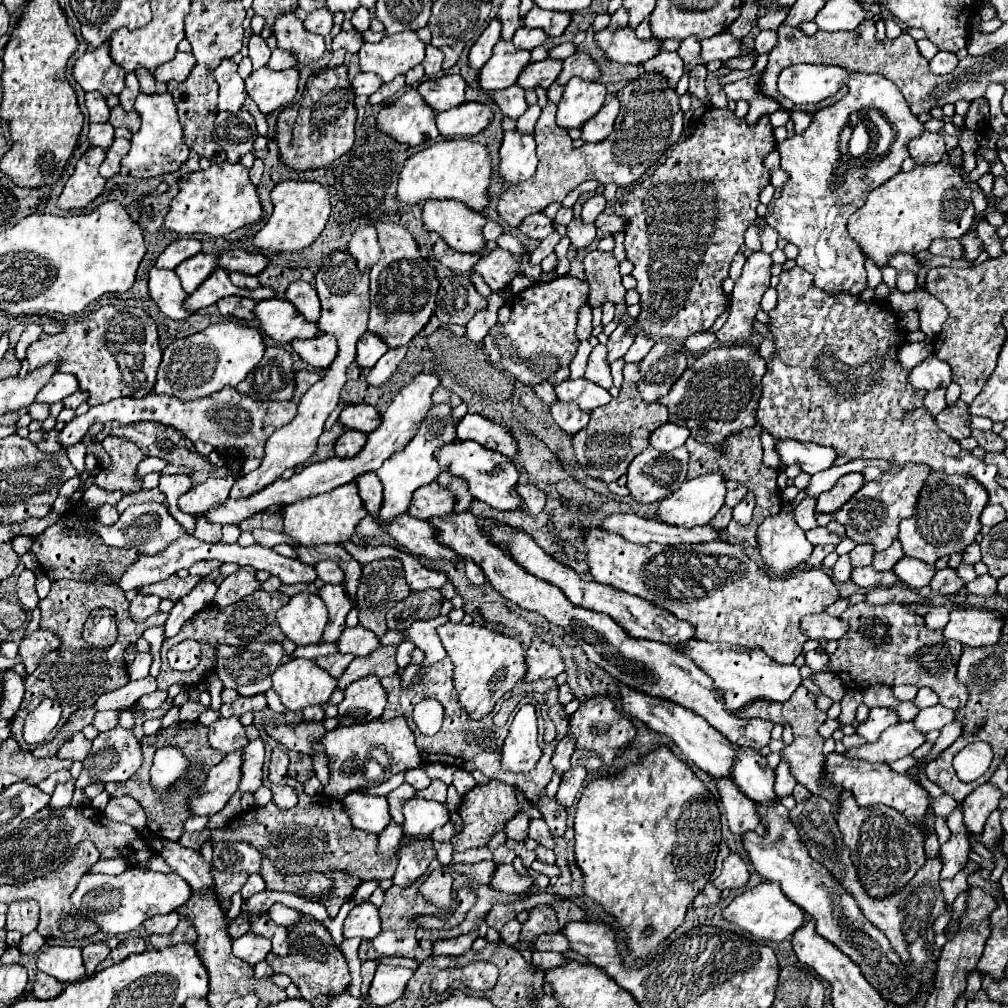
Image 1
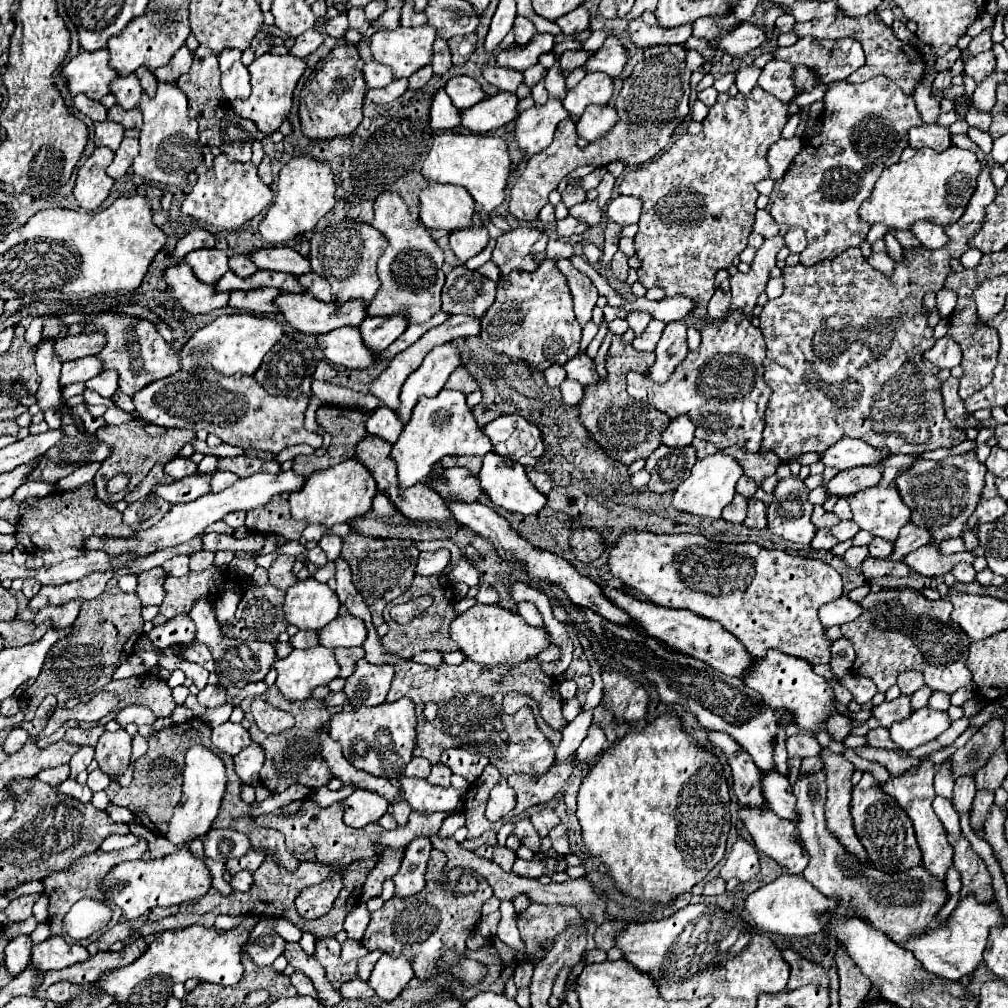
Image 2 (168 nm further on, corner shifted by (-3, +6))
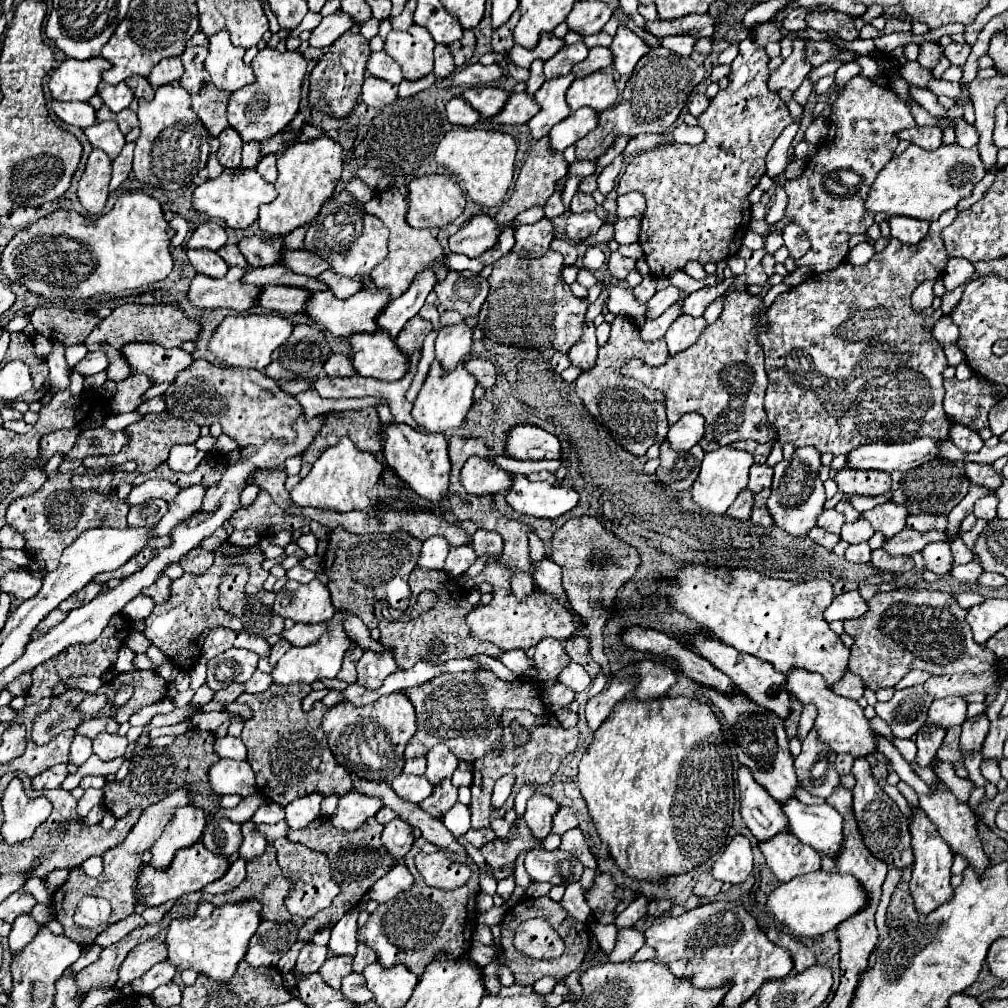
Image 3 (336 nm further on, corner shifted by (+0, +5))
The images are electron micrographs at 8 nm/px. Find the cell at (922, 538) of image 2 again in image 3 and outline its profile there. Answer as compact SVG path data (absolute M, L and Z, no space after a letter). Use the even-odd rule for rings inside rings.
M918 514L906 518L906 528L912 528L916 532L930 532L930 530L946 530L946 518L944 516L932 516L932 514Z

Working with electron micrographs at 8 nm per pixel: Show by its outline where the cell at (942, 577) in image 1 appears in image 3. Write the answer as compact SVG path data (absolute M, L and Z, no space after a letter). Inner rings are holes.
M972 560L970 564L956 566L950 574L952 574L956 580L960 580L960 582L976 582L978 576L982 574L982 566L980 566L978 560Z

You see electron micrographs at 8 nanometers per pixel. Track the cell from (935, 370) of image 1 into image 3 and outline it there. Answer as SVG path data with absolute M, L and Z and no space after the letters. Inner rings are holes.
M942 316L934 330L932 330L932 336L938 340L940 346L948 346L948 344L956 344L958 340L958 326L952 322L950 316Z

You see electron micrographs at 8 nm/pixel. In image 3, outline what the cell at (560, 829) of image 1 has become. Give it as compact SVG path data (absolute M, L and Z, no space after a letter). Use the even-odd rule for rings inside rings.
M504 710L502 714L502 726L504 726L504 754L488 754L482 760L474 762L474 780L472 780L472 802L470 802L470 814L472 814L472 828L490 828L490 822L494 818L502 818L502 814L506 812L506 806L502 806L500 810L490 810L490 794L492 794L492 786L494 782L504 776L504 774L514 774L516 776L516 784L512 788L510 798L514 800L518 790L526 784L534 784L538 788L544 788L550 778L554 776L554 772L560 768L562 760L568 758L568 754L572 754L576 750L578 744L578 728L562 728L556 720L554 714L546 714L546 716L534 716L528 710ZM518 722L528 734L530 740L522 746L516 744L516 734L512 732L510 724Z

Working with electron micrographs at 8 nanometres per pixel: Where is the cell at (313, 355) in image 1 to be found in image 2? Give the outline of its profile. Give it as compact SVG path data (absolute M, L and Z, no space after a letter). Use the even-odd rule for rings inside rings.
M339 327L317 337L325 357L339 367L367 369L379 361L379 353L371 351L359 333L359 327Z

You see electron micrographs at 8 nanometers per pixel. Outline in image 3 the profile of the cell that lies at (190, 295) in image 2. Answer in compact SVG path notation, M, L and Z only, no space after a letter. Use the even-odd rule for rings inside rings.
M230 268L228 276L218 280L196 274L188 290L190 304L196 308L232 308L236 312L250 310L260 288L240 282L240 276L246 272L248 270L242 268Z

